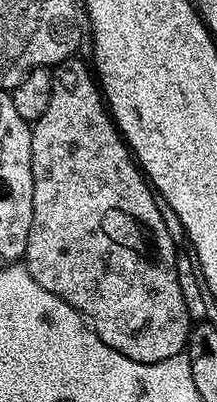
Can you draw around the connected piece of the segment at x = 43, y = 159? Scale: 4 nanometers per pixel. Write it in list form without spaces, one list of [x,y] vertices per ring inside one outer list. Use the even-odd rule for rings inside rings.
[[[70,57],[52,68],[53,88],[47,109],[32,124],[33,220],[27,237],[23,265],[29,270],[31,277],[35,277],[35,281],[39,281],[39,285],[43,285],[43,289],[47,289],[47,293],[55,293],[55,297],[67,301],[67,305],[74,307],[82,319],[93,328],[94,333],[107,345],[111,345],[111,349],[123,353],[123,357],[127,357],[131,361],[140,363],[167,361],[186,350],[191,330],[189,307],[185,304],[185,291],[181,288],[181,275],[177,272],[177,247],[173,244],[173,235],[169,232],[164,217],[161,216],[162,208],[159,206],[146,176],[139,170],[134,156],[107,110],[102,92],[95,82],[94,72],[90,70],[87,63],[86,67],[81,57]]]

